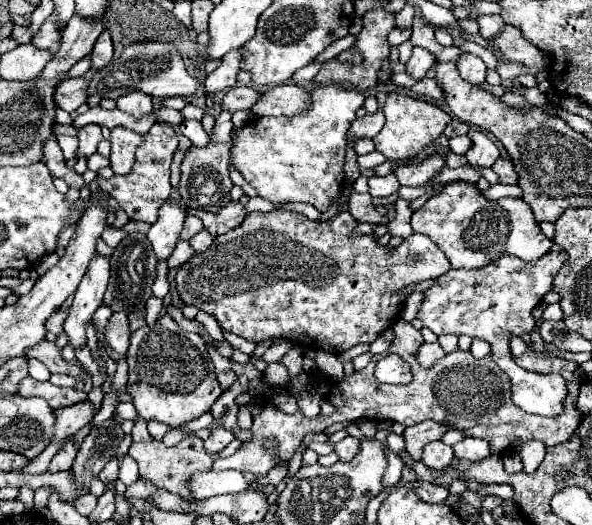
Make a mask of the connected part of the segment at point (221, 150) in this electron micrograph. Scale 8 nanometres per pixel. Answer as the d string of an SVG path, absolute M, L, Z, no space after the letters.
M221 111L221 115L215 121L213 133L209 135L209 145L205 145L205 147L191 145L189 147L189 153L185 155L183 165L181 165L181 181L179 181L179 193L187 207L217 211L231 201L229 191L231 191L233 183L229 177L229 159L227 159L229 145L231 145L231 131L233 131L231 113Z

